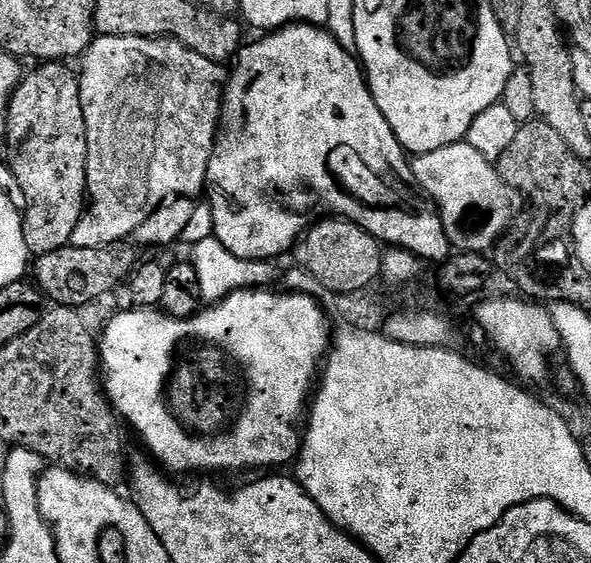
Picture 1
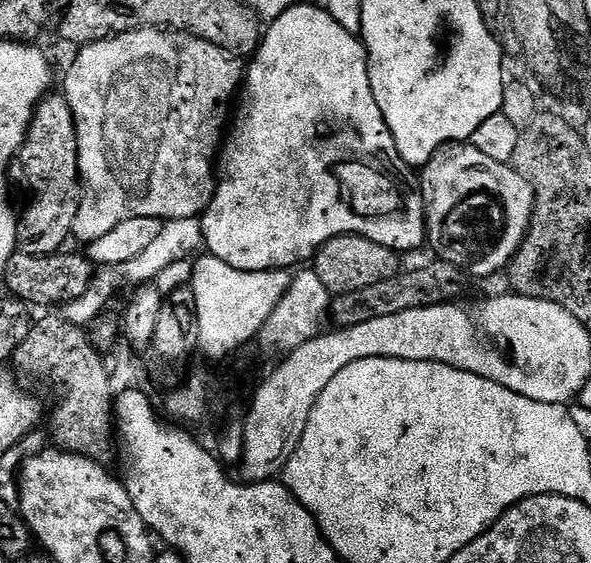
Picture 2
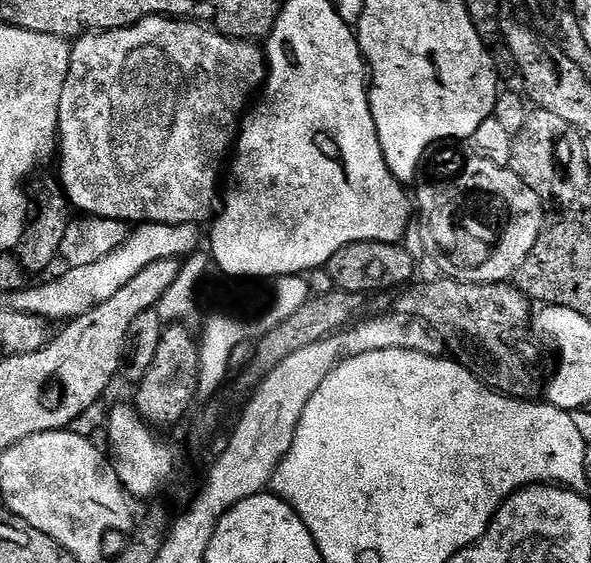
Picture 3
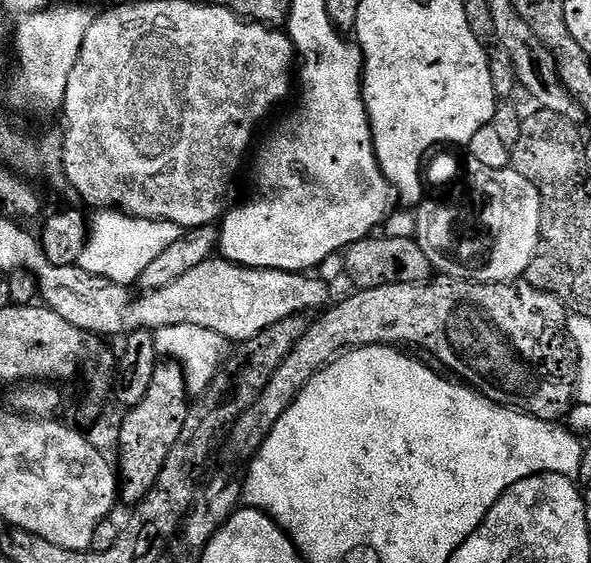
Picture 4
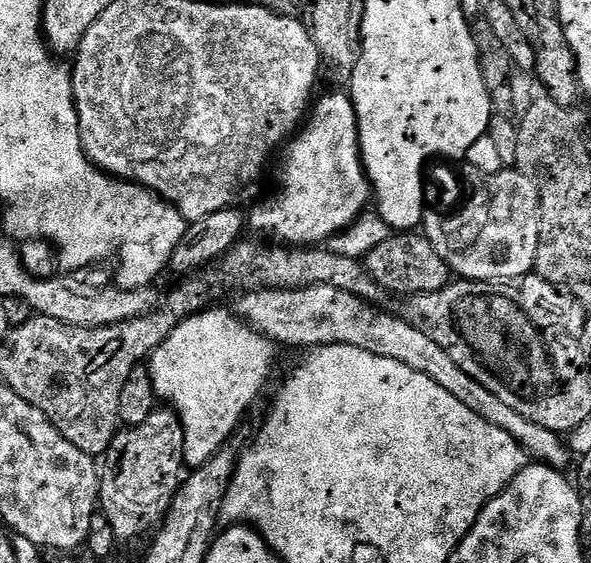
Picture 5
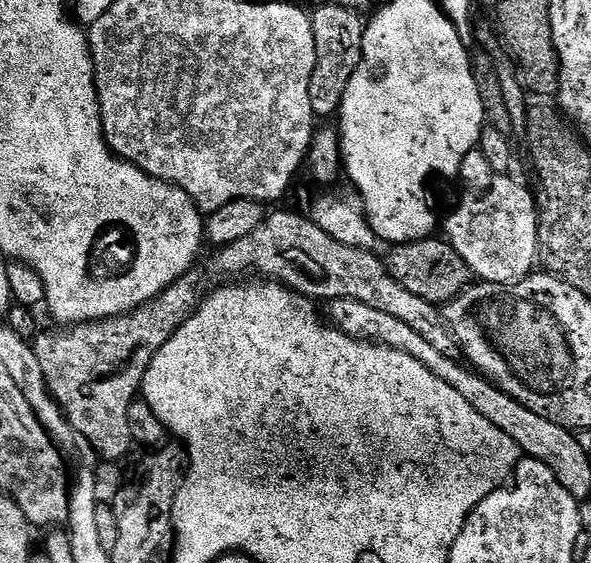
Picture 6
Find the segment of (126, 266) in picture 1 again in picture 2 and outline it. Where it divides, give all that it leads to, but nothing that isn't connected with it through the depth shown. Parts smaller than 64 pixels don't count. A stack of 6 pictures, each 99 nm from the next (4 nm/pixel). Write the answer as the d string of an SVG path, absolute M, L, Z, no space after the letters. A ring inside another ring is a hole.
M61 250L54 256L36 256L16 251L7 263L2 282L15 299L23 300L33 307L36 305L48 308L44 310L56 310L74 298L82 298L82 294L86 294L86 290L94 283L92 271L94 265L84 254L71 256L68 250Z

